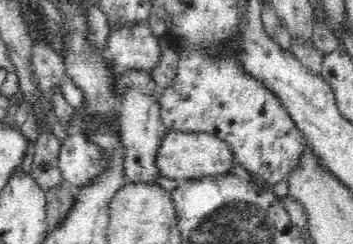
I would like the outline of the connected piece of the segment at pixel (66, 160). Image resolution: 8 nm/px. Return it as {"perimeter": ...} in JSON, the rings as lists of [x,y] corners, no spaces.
{"perimeter":[[[71,130],[68,138],[64,138],[61,142],[58,167],[60,167],[62,172],[63,181],[79,187],[87,185],[95,181],[100,174],[104,174],[108,164],[110,164],[108,163],[108,157],[104,155],[103,150],[98,145],[89,142],[77,130]]]}

